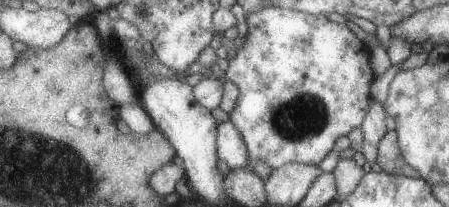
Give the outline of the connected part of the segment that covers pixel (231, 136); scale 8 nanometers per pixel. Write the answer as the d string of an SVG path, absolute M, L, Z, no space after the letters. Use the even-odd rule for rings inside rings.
M230 120L217 124L215 148L217 158L224 160L229 170L244 168L249 164L244 140Z

